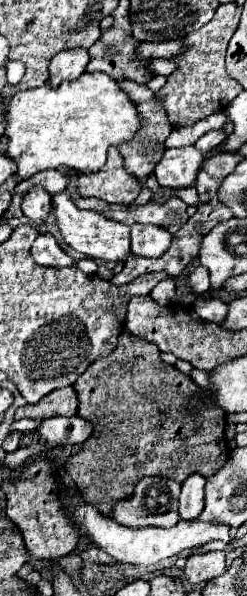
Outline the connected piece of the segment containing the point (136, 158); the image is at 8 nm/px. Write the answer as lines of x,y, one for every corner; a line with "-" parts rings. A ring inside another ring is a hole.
118,82
118,84
136,102
136,108
140,110
140,118
142,118
142,130
138,132
138,136
132,142
126,142
124,146
120,146
118,150
124,156
126,172
130,172
140,184
144,184
146,178
154,172
156,164
162,160
162,154
166,150
164,142
170,136
170,132
174,130
174,126
168,122
168,114
166,114
164,106
162,106
162,98
158,98
156,92
152,92
148,86
140,86
136,82

